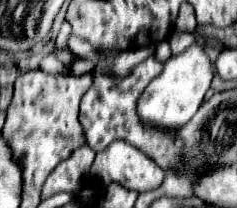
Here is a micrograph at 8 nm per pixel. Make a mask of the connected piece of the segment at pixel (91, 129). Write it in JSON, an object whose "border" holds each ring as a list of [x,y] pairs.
{"border":[[[155,55],[147,57],[143,63],[131,69],[129,75],[117,79],[115,75],[107,71],[95,71],[93,73],[93,85],[91,89],[83,95],[81,101],[81,113],[79,113],[79,123],[83,125],[83,135],[85,143],[95,151],[107,149],[113,141],[121,139],[139,151],[143,151],[147,157],[151,157],[163,171],[171,169],[175,161],[179,161],[179,137],[175,133],[163,133],[163,129],[151,129],[139,115],[137,115],[137,99],[141,97],[143,89],[161,73],[163,65],[155,59]]]}

